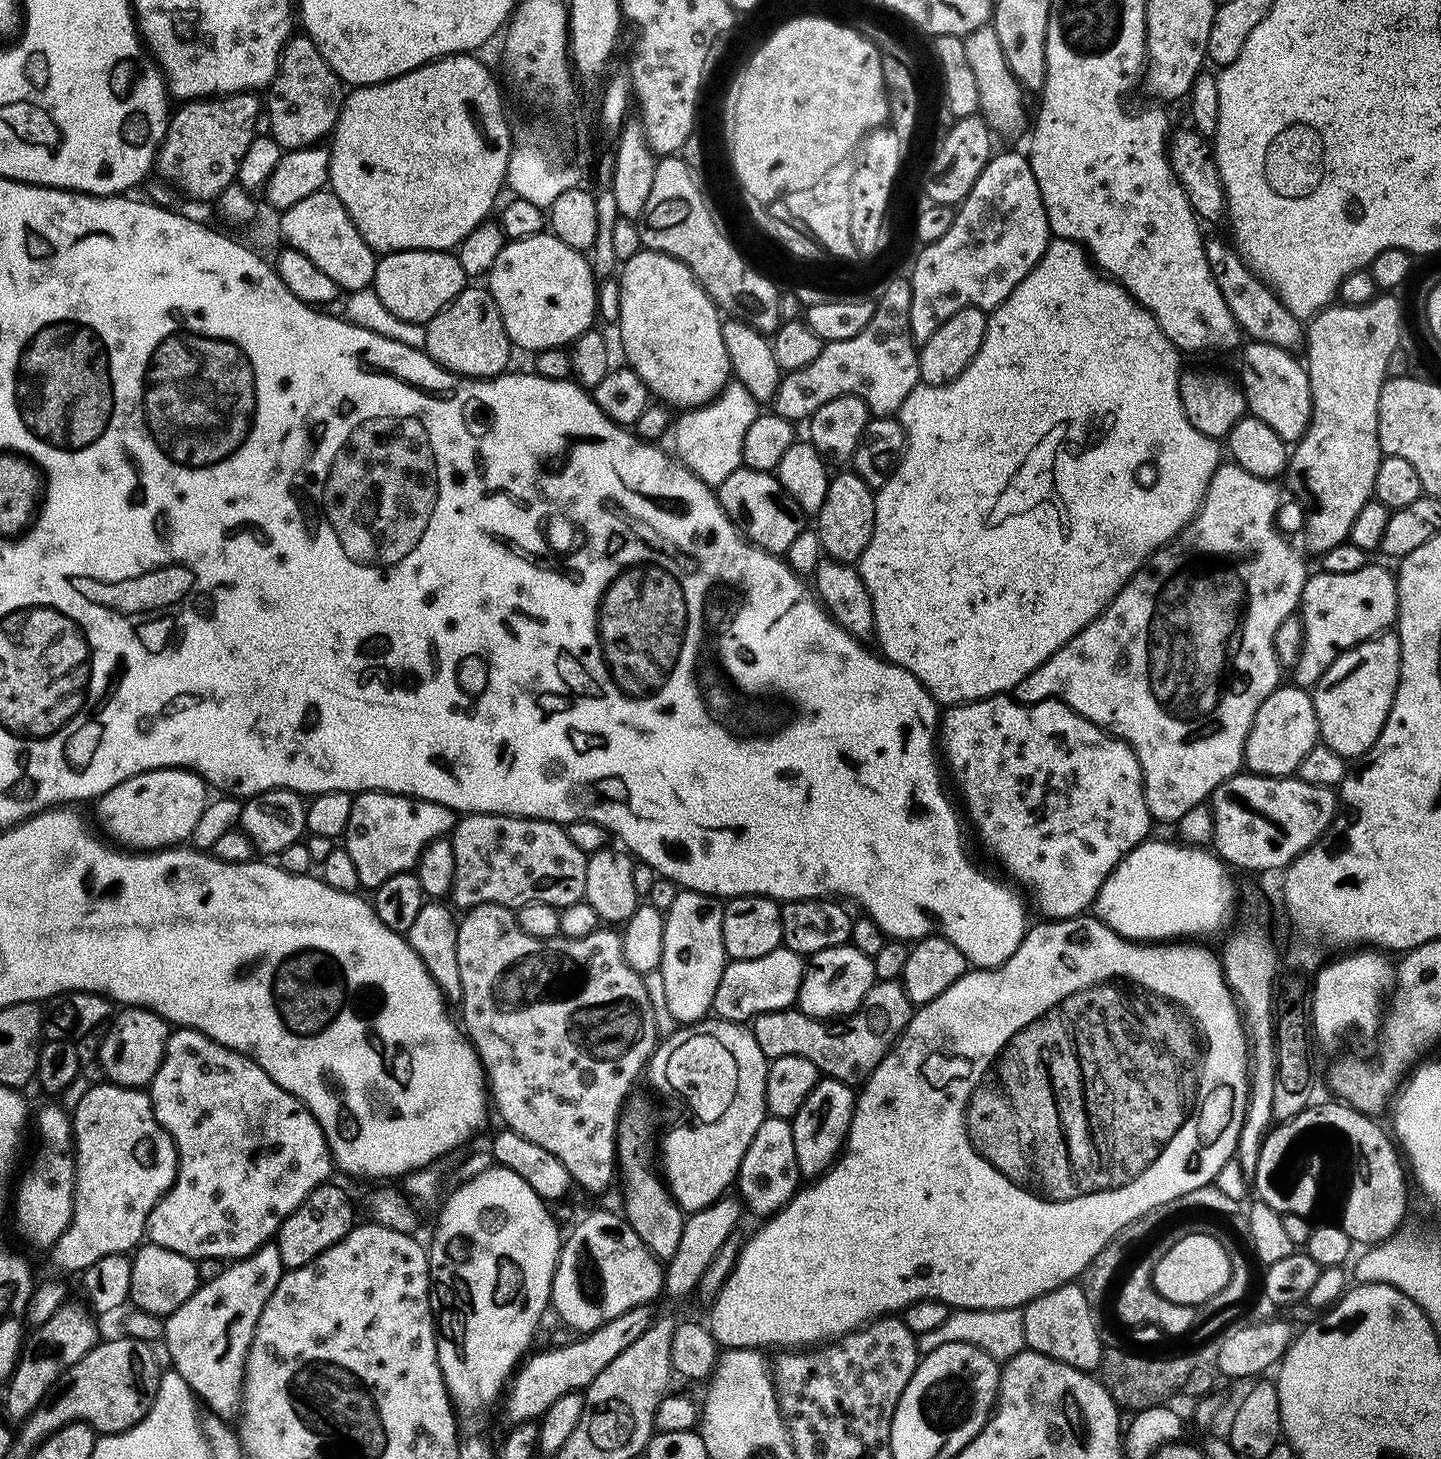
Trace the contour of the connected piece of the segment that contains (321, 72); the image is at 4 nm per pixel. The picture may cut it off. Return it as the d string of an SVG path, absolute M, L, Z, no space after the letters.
M293 34L289 36L280 52L280 65L276 67L276 76L272 79L266 95L266 115L270 120L269 133L278 142L281 150L293 148L311 148L319 145L320 140L329 135L335 129L336 120L340 116L340 108L344 105L346 95L345 85L334 69L322 58L318 46L307 34Z

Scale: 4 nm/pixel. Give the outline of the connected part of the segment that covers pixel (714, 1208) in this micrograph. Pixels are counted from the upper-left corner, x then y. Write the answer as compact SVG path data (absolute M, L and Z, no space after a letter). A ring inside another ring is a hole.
M725 1194L710 1206L691 1213L685 1219L678 1250L666 1261L666 1267L663 1269L665 1289L676 1288L680 1296L689 1297L695 1293L699 1279L702 1278L702 1274L705 1274L707 1266L710 1265L714 1254L717 1254L722 1242L737 1231L736 1223L740 1220L740 1210L742 1211L741 1201L735 1195Z

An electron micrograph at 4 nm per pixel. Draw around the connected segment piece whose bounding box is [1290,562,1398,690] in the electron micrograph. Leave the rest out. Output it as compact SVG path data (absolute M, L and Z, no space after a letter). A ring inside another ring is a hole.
M1369 562L1354 574L1330 574L1316 570L1308 577L1300 595L1298 615L1304 627L1298 662L1290 669L1291 683L1297 688L1315 688L1342 653L1389 631L1398 610L1396 578L1380 564Z

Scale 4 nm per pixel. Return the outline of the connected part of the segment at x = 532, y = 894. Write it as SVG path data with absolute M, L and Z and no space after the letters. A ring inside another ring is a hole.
M477 812L457 819L450 841L454 852L450 900L457 909L467 910L479 904L501 904L518 910L530 902L546 902L557 910L563 910L584 900L589 853L578 850L578 846L570 842L567 827L555 824L553 820Z

